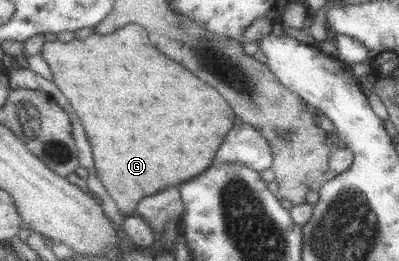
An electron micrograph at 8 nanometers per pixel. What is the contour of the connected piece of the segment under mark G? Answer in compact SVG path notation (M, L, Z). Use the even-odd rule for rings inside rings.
M127 24L123 28L119 28L117 32L108 34L107 36L93 32L84 39L74 39L71 42L61 42L56 39L54 42L47 42L44 45L41 53L45 62L53 72L53 79L62 90L63 94L69 98L71 106L75 108L75 112L79 114L89 140L95 148L95 162L97 162L97 174L105 184L105 190L109 190L108 195L113 199L120 212L125 216L131 216L138 211L139 204L148 197L158 194L159 192L168 190L169 187L175 187L177 184L195 179L200 174L203 174L216 160L216 154L221 148L223 142L226 141L226 136L231 132L231 129L240 123L237 114L229 102L207 82L203 82L201 78L197 78L195 74L191 74L187 68L183 68L181 64L177 64L175 60L167 58L165 54L161 54L149 40L149 31L140 24Z

